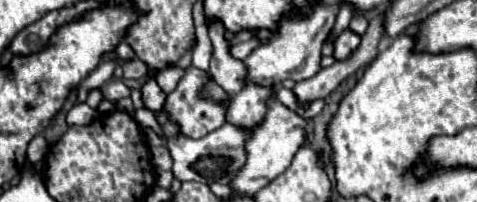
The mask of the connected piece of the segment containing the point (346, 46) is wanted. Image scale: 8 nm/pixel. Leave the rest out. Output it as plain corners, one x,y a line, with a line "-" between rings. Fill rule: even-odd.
349,29
343,31
343,33
335,39
335,53
333,53
333,57
335,57
337,61
343,61
343,59
351,57
351,53
357,51
359,43
361,43
361,37
359,37
359,35
355,35
355,33
349,31

